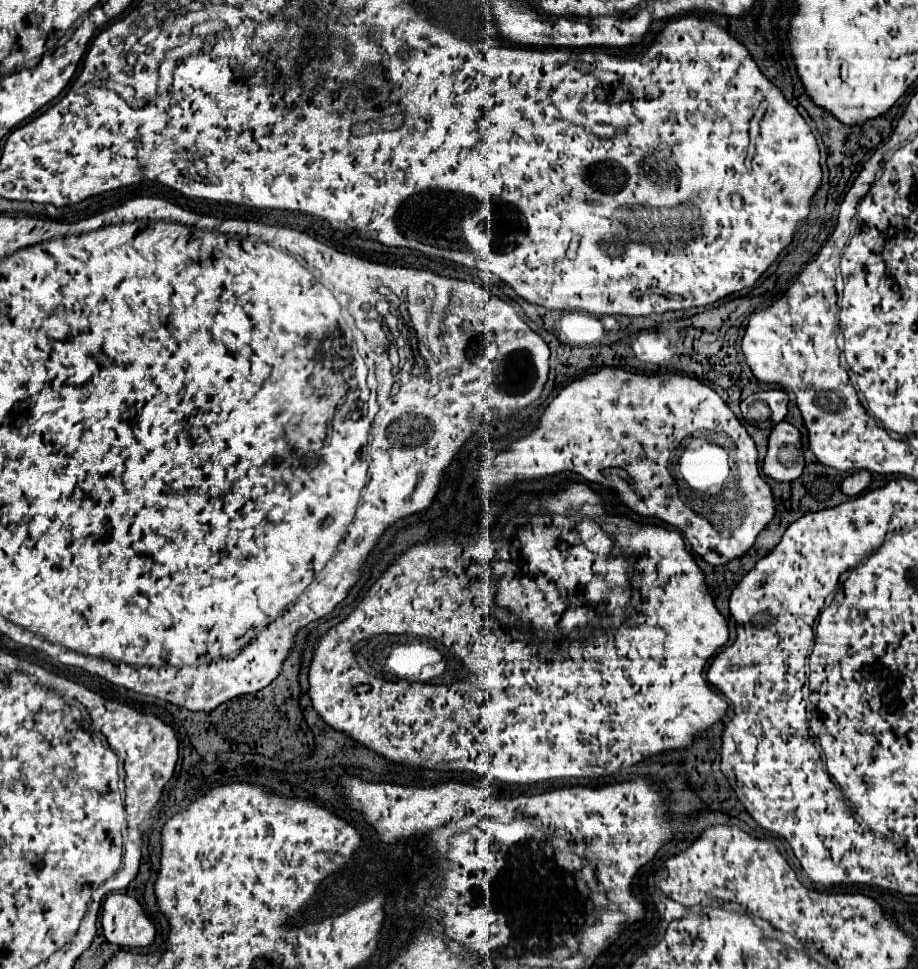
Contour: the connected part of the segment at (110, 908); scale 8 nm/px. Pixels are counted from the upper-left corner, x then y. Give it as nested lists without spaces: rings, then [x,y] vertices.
[[[112,893],[102,905],[102,929],[104,937],[120,947],[148,947],[154,943],[156,927],[144,913],[138,899]]]

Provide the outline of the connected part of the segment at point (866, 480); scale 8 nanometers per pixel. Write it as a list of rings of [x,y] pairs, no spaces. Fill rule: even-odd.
[[[854,471],[850,477],[842,481],[842,493],[848,497],[860,495],[870,485],[870,473],[868,471]]]

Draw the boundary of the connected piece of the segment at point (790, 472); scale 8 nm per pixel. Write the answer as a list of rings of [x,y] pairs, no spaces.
[[[782,421],[770,433],[768,455],[764,459],[762,471],[776,481],[794,481],[802,475],[804,455],[802,455],[802,435],[800,431]]]

